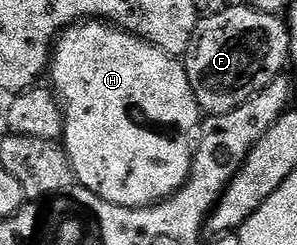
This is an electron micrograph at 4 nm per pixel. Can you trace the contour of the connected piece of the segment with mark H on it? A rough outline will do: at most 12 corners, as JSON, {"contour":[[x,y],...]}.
{"contour":[[102,20],[50,85],[82,189],[153,206],[186,184],[201,111],[178,57]]}

